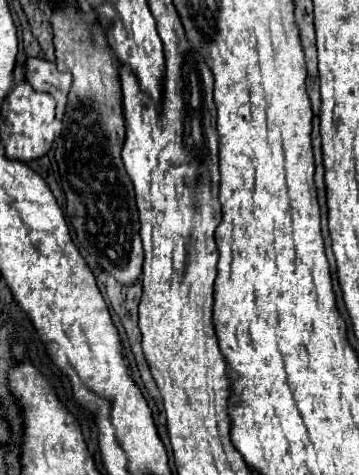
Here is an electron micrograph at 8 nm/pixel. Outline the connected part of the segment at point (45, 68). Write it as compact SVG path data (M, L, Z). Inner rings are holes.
M27 57L25 61L25 81L35 89L35 91L45 91L53 95L55 105L57 105L57 119L63 119L65 111L65 99L71 87L71 73L61 73L57 71L55 63L49 63L39 57Z

